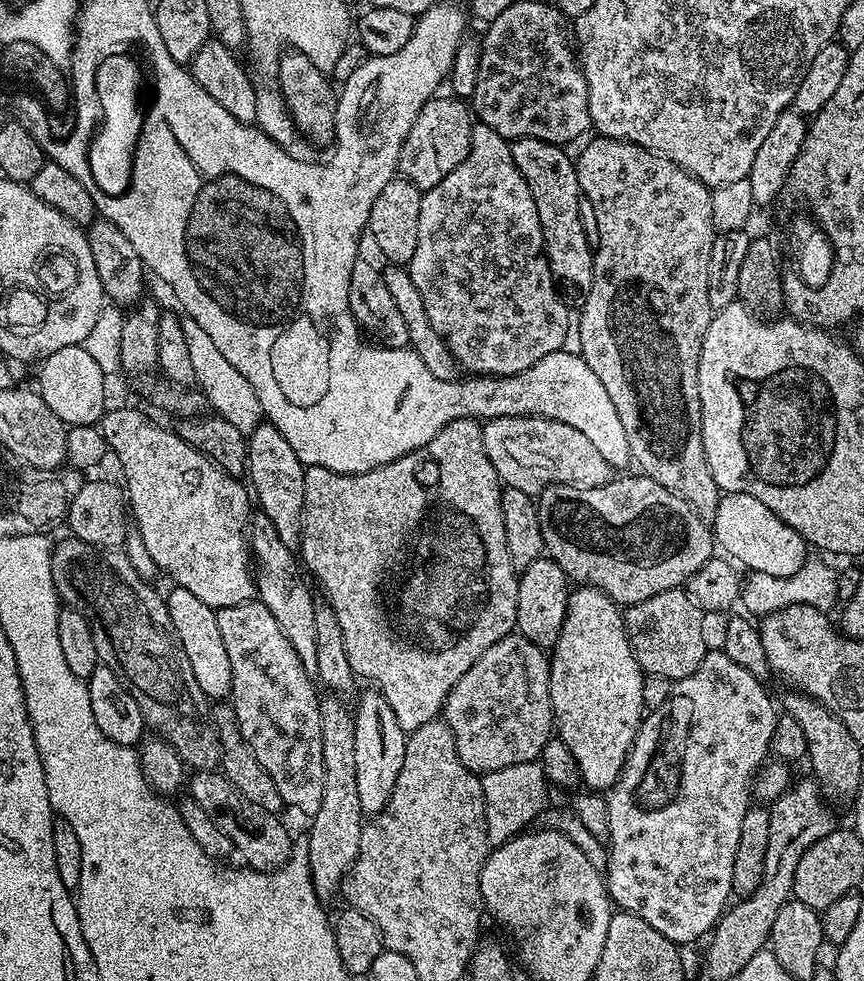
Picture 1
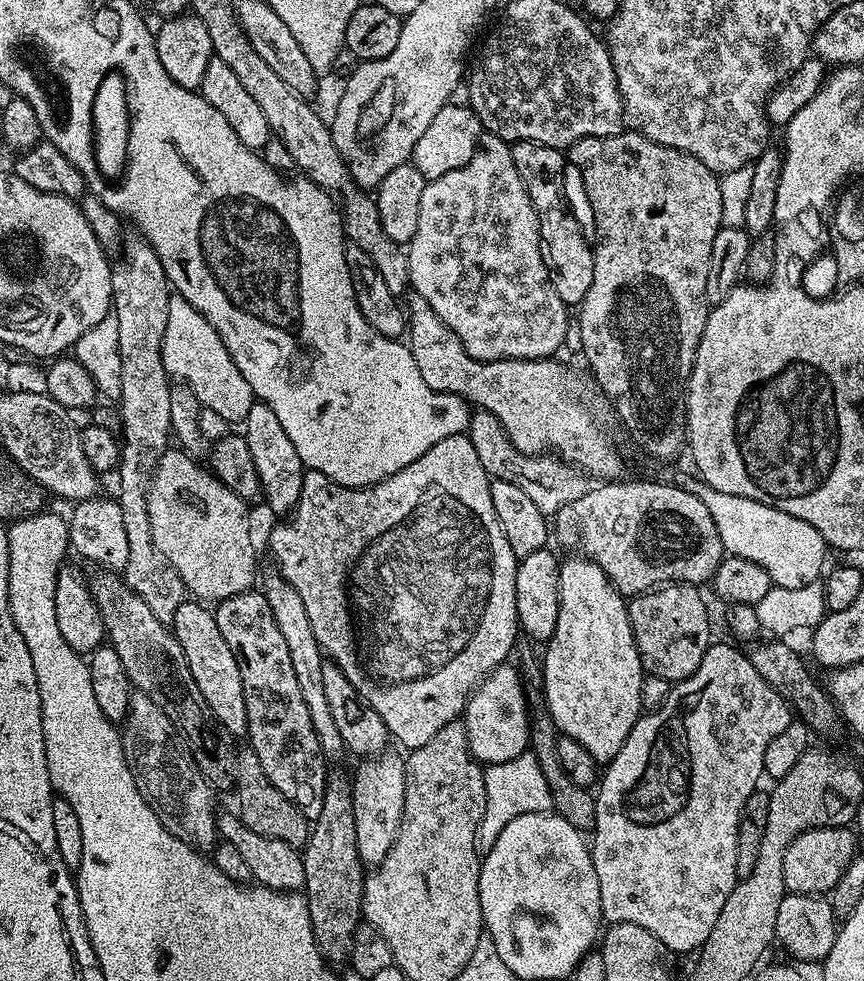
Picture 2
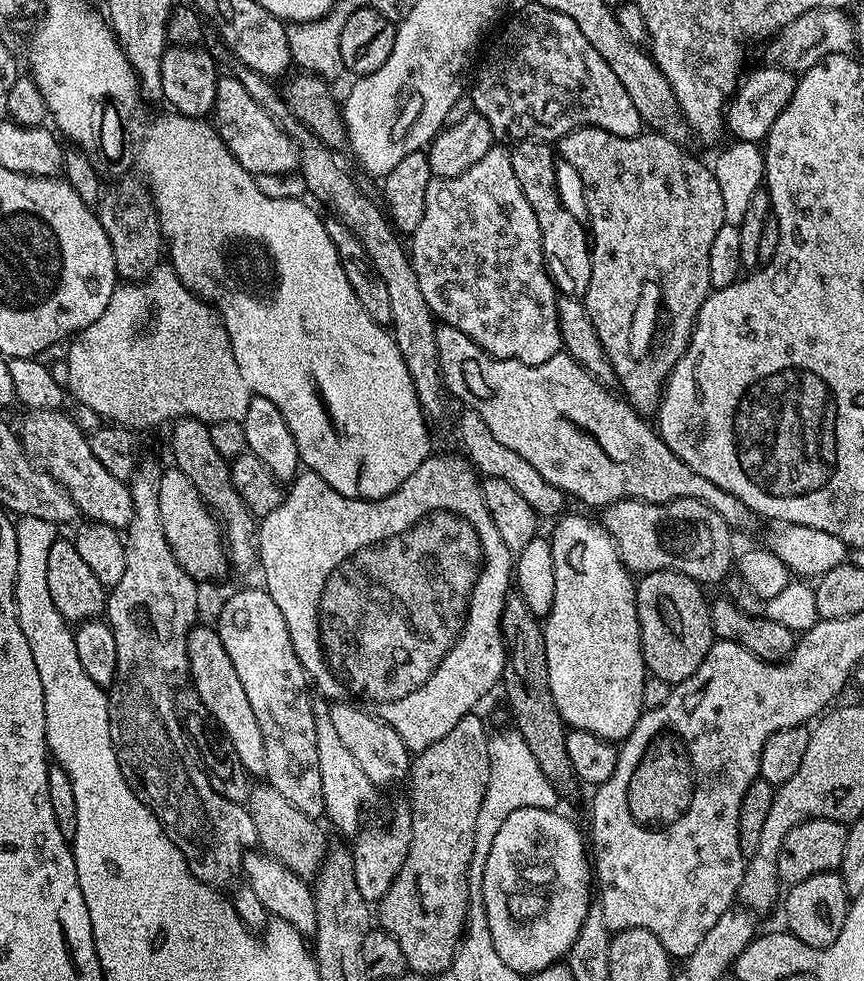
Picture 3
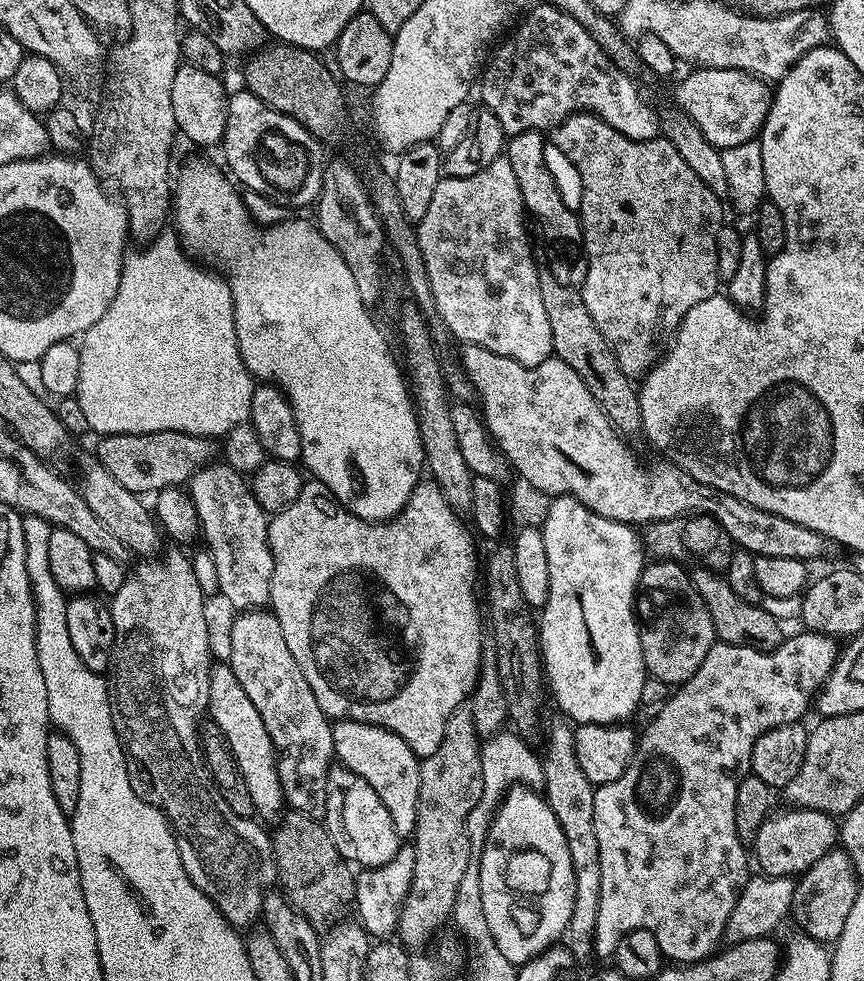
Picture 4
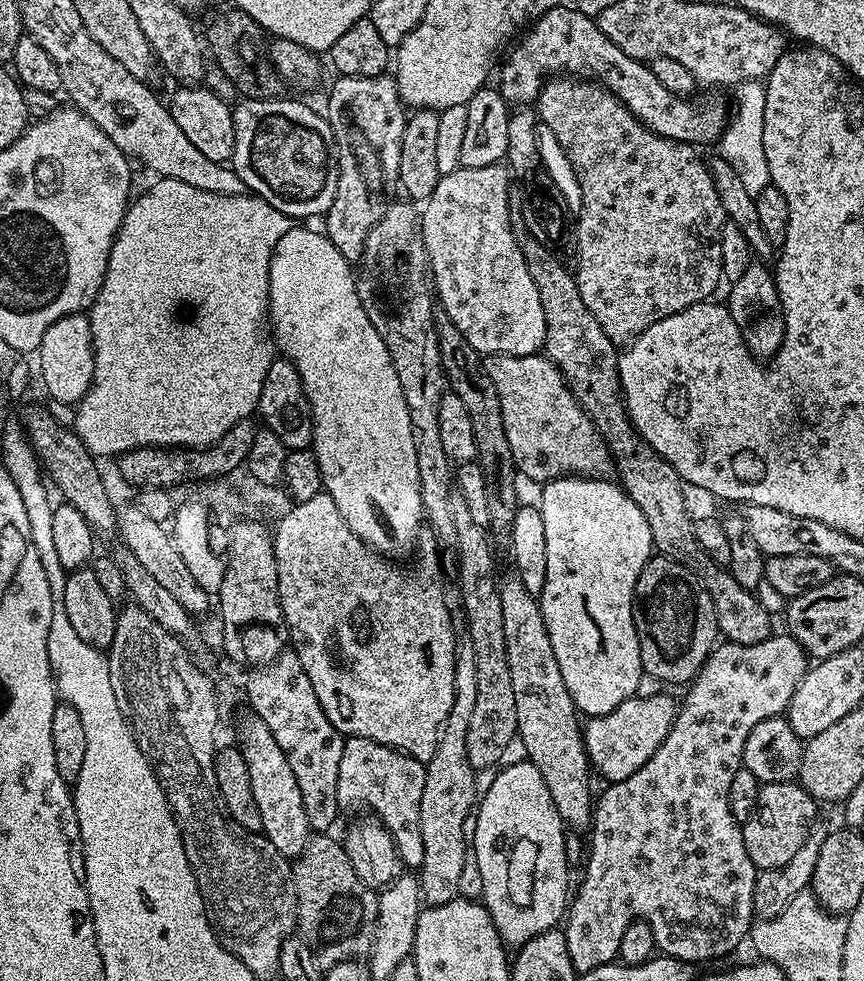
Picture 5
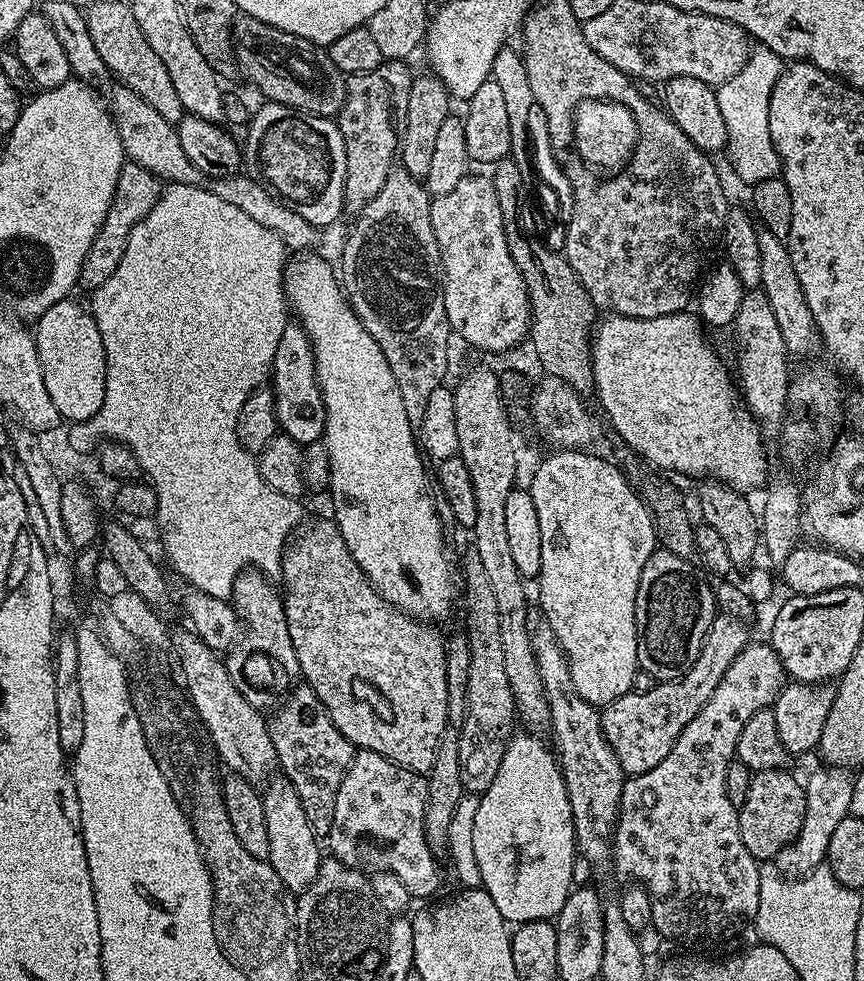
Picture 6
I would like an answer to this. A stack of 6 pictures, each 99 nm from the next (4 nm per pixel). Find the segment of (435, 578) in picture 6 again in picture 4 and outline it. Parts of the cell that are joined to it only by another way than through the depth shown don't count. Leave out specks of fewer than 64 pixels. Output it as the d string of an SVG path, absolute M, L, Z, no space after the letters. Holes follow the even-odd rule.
M192 160L181 170L177 180L175 177L170 216L172 220L176 219L174 228L179 235L180 243L197 261L219 270L227 280L234 302L234 318L242 362L257 381L275 384L287 396L288 405L292 407L292 412L296 415L296 425L300 435L300 460L303 467L309 473L312 471L311 475L321 480L335 494L336 501L343 504L358 518L373 522L387 522L404 509L426 468L424 447L420 437L420 422L414 407L413 393L406 383L405 373L401 365L400 368L396 365L396 360L392 357L392 352L388 349L388 344L384 341L384 336L380 333L375 318L368 313L371 312L369 305L364 304L361 296L358 295L358 285L354 282L354 274L350 274L350 266L346 266L342 254L338 254L336 247L322 235L319 227L311 219L308 221L291 220L291 218L285 218L278 224L261 227L249 216L248 207L244 205L241 193L239 191L236 193L237 185L223 171L221 172L204 160Z

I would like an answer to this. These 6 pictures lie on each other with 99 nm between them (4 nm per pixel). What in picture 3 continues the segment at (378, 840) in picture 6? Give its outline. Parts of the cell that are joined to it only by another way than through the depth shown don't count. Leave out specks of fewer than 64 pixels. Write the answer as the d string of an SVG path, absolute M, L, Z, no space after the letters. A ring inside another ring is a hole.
M336 702L330 707L330 722L334 722L340 741L350 750L350 754L362 766L366 778L377 786L407 781L410 771L410 753L408 747L398 738L390 725L377 720L371 712L352 702Z

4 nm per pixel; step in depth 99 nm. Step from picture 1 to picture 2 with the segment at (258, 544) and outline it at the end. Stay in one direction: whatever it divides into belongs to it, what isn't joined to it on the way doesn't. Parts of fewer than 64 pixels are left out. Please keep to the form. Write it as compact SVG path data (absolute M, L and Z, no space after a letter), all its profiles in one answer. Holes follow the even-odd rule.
M279 571L263 573L262 591L266 602L270 602L270 610L274 610L274 620L278 622L278 630L282 630L282 638L286 638L286 646L290 649L290 663L294 665L294 674L298 678L298 686L302 689L302 699L306 702L306 710L310 710L310 722L314 726L314 734L318 734L318 746L325 757L345 755L342 734L326 703L326 693L322 687L322 666L326 657L320 651L320 643L314 638L314 630L310 630L310 618L306 618L306 606L302 606L302 598L280 577Z

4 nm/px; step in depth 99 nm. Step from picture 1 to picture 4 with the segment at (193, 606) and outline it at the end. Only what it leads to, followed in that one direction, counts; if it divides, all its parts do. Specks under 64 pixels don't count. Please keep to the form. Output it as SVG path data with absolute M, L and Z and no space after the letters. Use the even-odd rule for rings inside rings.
M227 662L213 663L210 670L210 698L207 715L211 723L216 724L218 730L222 730L230 746L234 762L246 781L246 790L250 794L253 813L264 822L276 819L279 821L286 805L282 778L278 776L276 769L276 747L266 730L266 722L262 722L262 714L258 714L254 702L250 702L250 698L246 695L246 690L242 690L242 682L234 678L232 665Z

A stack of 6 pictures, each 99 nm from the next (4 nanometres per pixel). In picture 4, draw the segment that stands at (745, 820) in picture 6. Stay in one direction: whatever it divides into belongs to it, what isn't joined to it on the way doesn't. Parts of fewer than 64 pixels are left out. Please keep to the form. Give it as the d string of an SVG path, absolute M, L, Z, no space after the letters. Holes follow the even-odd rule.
M795 806L787 810L789 812L784 812L781 816L773 815L765 820L754 841L754 860L755 863L756 860L760 863L759 871L765 876L799 877L810 870L810 866L814 866L814 862L818 862L822 854L837 847L838 824L827 812Z

